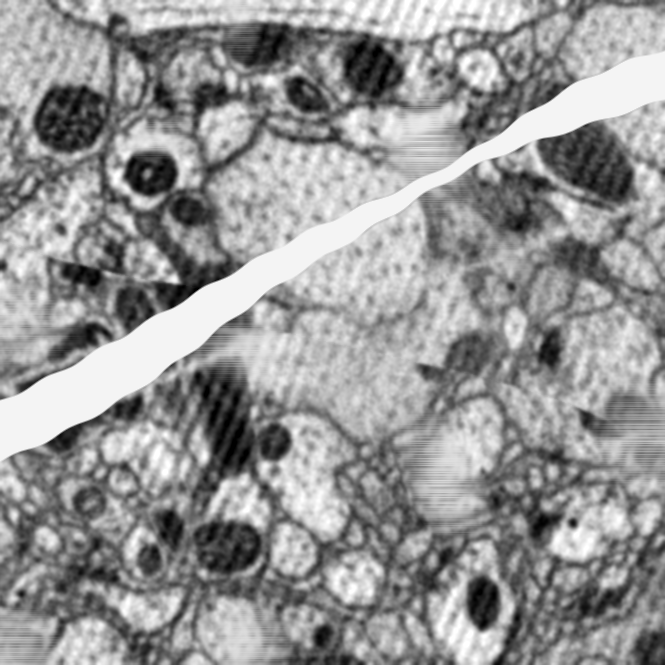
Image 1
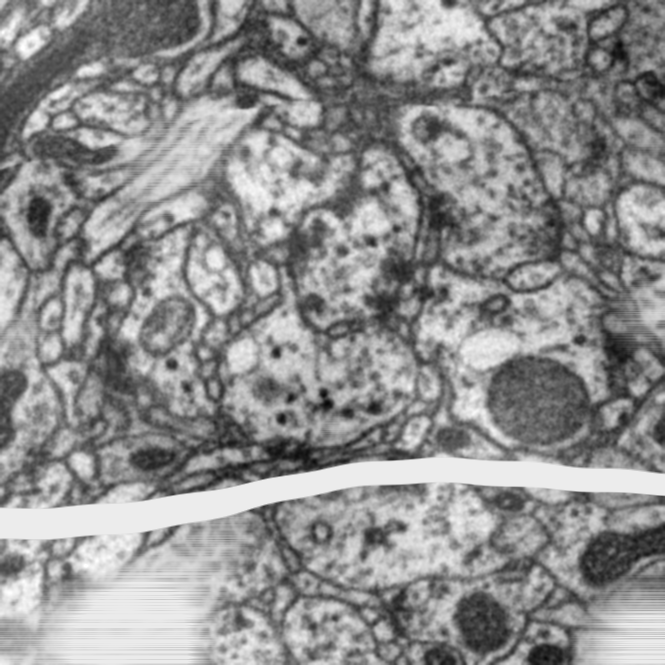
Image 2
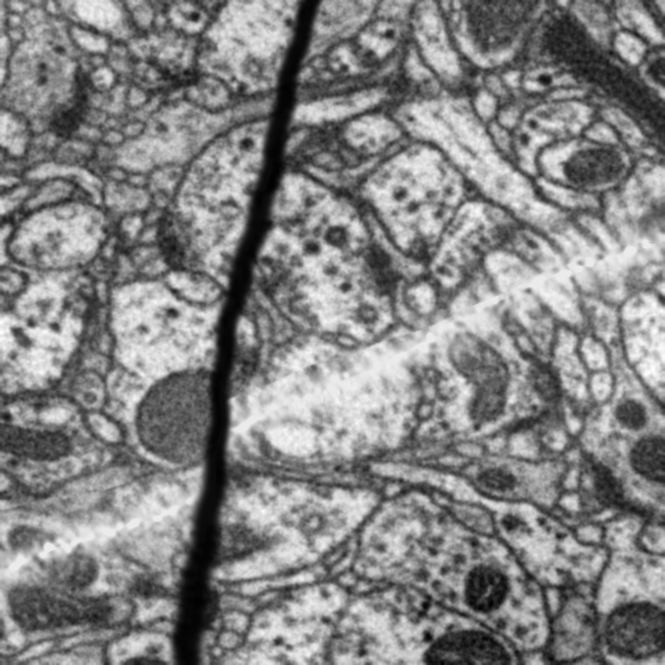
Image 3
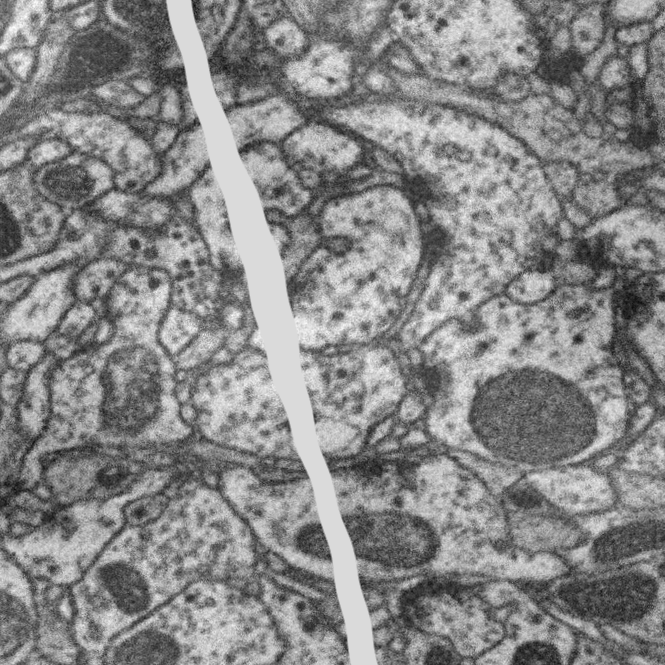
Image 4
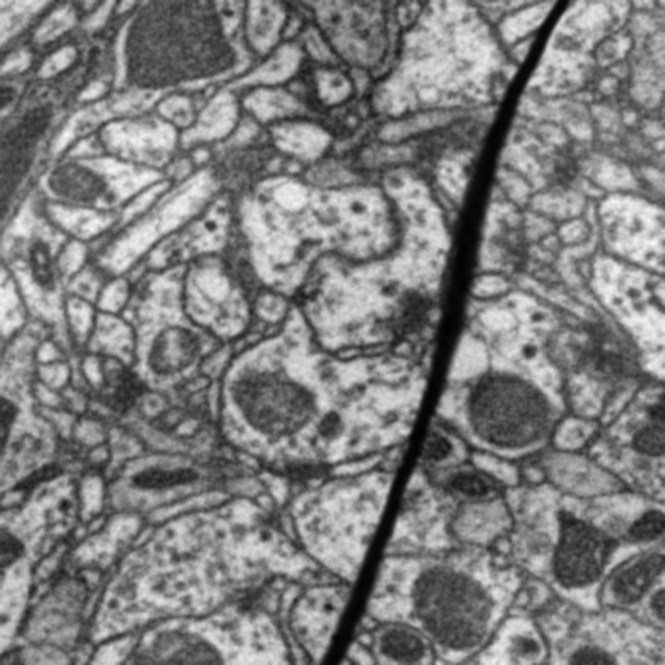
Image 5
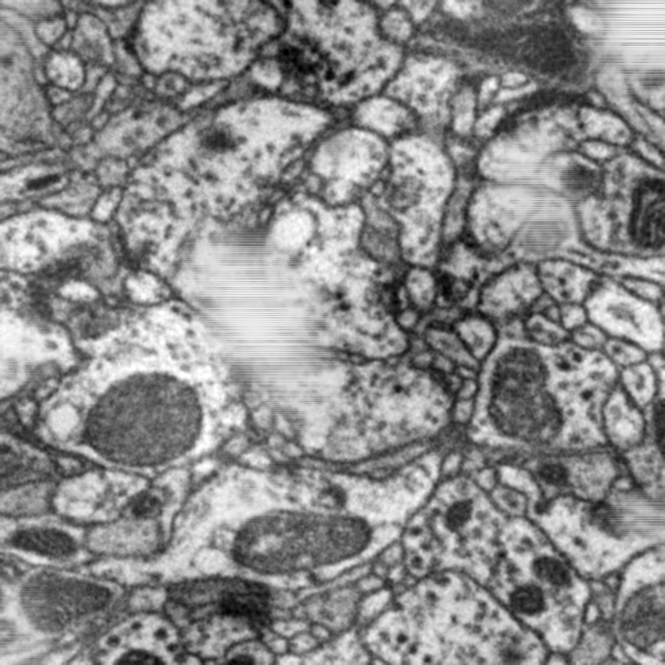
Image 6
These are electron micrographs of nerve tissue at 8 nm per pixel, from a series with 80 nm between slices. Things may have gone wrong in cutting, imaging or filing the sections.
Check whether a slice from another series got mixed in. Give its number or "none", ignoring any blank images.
1

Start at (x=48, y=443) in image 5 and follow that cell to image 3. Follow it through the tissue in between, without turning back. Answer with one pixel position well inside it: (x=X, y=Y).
(x=643, y=455)

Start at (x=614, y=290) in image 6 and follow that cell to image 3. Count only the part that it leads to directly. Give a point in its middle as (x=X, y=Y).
(x=448, y=123)

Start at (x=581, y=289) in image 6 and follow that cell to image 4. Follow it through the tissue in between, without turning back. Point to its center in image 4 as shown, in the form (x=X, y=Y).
(x=94, y=281)

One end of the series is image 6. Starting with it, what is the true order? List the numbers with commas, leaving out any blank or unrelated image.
6, 4, 3, 2, 5

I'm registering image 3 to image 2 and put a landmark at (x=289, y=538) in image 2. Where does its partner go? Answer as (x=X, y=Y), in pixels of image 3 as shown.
(x=344, y=529)

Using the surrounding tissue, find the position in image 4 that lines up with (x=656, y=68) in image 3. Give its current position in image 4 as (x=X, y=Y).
(x=2, y=83)

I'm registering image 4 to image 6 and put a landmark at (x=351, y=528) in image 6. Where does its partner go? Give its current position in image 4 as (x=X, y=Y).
(x=303, y=531)

